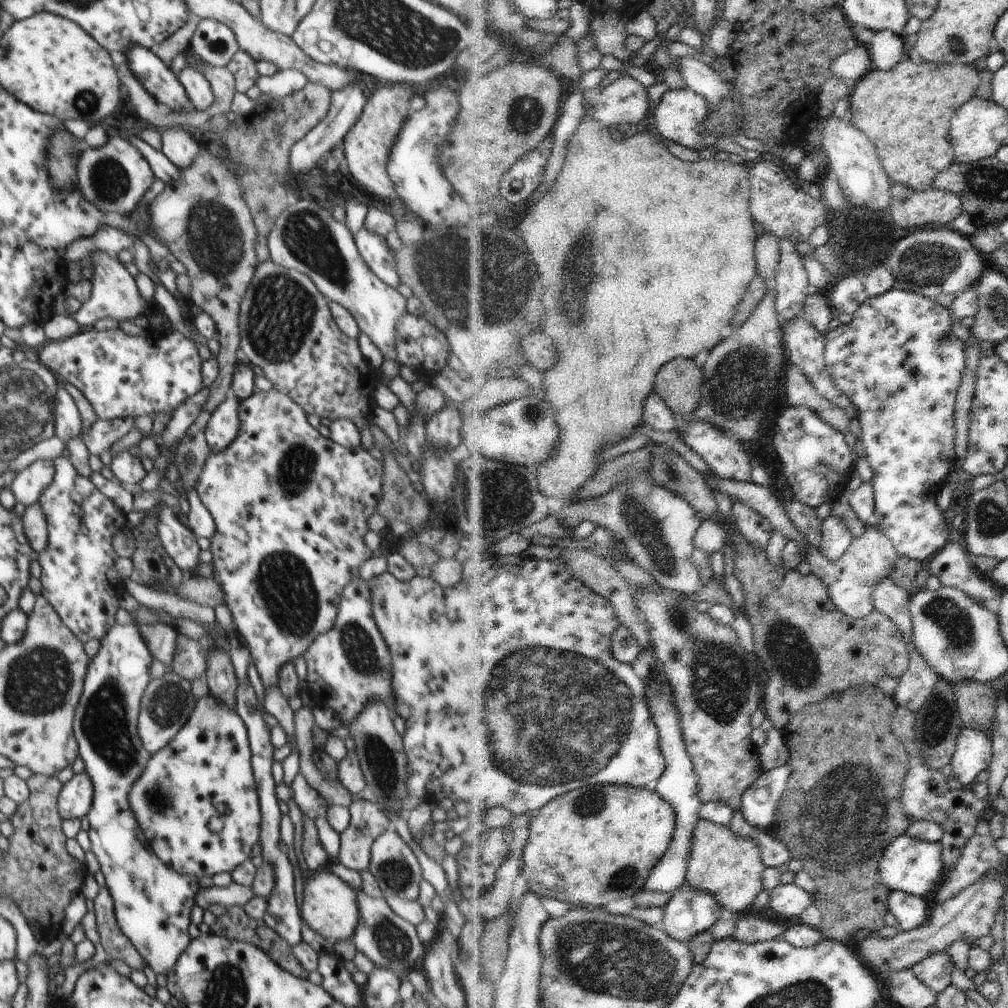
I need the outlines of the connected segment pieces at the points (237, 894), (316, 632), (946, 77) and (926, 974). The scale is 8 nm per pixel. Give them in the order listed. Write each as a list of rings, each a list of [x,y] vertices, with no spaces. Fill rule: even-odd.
[[[232,882],[228,887],[200,888],[195,897],[195,903],[204,910],[211,902],[225,907],[244,907],[254,896],[252,888]]]
[[[275,389],[270,391],[254,390],[249,398],[240,401],[239,418],[240,425],[236,439],[221,452],[216,453],[210,450],[196,480],[195,490],[215,523],[215,534],[210,538],[209,549],[214,569],[213,580],[222,590],[223,602],[230,609],[237,634],[247,643],[251,660],[266,690],[278,687],[278,676],[284,664],[294,662],[300,655],[304,655],[318,636],[328,632],[334,626],[344,588],[351,581],[360,579],[359,566],[365,560],[373,557],[372,551],[366,547],[363,537],[369,531],[367,521],[375,512],[383,492],[384,470],[383,462],[373,458],[362,447],[348,449],[333,442],[330,438],[324,438],[308,423],[307,415],[301,407],[286,394],[277,392]]]
[[[907,59],[890,71],[875,67],[850,97],[852,120],[877,146],[882,163],[894,183],[917,189],[932,187],[940,172],[954,163],[954,151],[948,142],[950,120],[974,96],[981,72],[973,65],[947,63],[916,64]]]
[[[942,950],[938,954],[930,954],[914,964],[914,976],[931,988],[936,994],[940,994],[944,988],[950,986],[950,974],[954,964],[949,956],[949,950]]]

